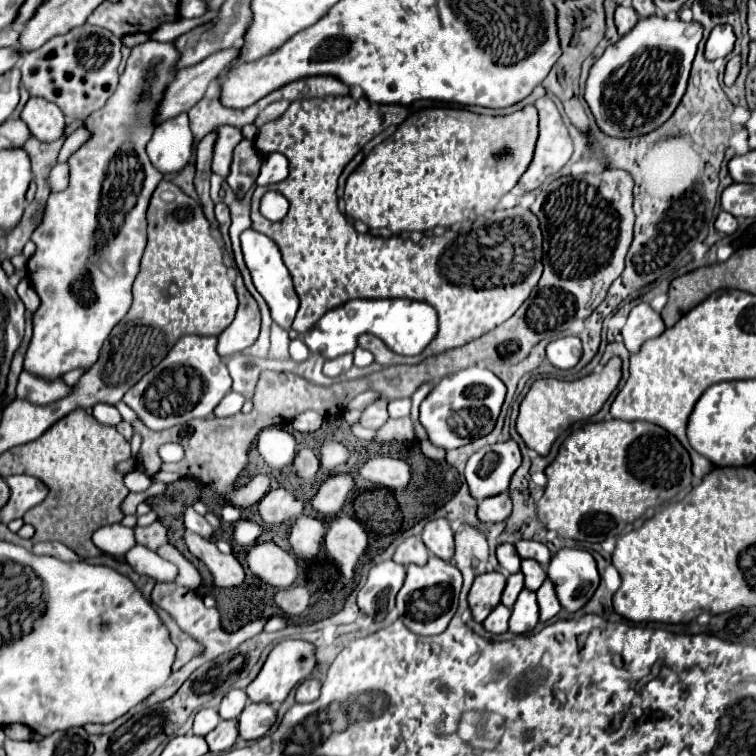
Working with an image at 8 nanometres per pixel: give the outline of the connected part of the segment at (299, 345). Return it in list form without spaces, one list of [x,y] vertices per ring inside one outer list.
[[[292,339],[292,341],[290,341],[290,359],[292,359],[292,361],[302,363],[302,361],[308,359],[308,355],[310,355],[310,351],[308,351],[308,347],[304,345],[302,339]]]

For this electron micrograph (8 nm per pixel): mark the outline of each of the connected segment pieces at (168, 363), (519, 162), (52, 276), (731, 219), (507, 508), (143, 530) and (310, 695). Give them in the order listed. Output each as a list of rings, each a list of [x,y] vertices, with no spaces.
[[[184,335],[172,351],[144,375],[128,393],[124,403],[136,411],[138,419],[152,431],[164,431],[174,425],[206,417],[230,391],[232,379],[222,357],[216,353],[216,337]]]
[[[528,105],[506,117],[476,115],[466,109],[450,109],[450,107],[422,109],[410,115],[394,131],[394,135],[376,145],[362,161],[362,165],[348,177],[344,189],[344,211],[346,215],[350,215],[356,221],[362,221],[370,229],[388,229],[394,235],[402,231],[424,233],[438,225],[450,227],[454,223],[470,219],[472,213],[482,215],[487,212],[489,217],[494,217],[498,221],[506,219],[506,211],[514,207],[524,209],[519,200],[513,197],[510,189],[514,189],[522,173],[532,163],[536,141],[538,141],[538,111],[534,105]]]
[[[148,39],[132,47],[126,61],[120,85],[108,99],[104,109],[94,111],[86,119],[90,139],[76,149],[70,159],[70,185],[62,193],[52,193],[46,201],[48,213],[32,233],[36,253],[28,261],[28,277],[42,305],[34,313],[34,335],[26,351],[24,369],[38,379],[56,381],[72,369],[88,371],[100,355],[102,343],[110,331],[126,317],[132,305],[132,283],[140,271],[142,253],[146,247],[146,211],[154,189],[160,183],[160,173],[152,169],[146,155],[146,143],[158,127],[158,109],[164,93],[176,77],[180,53],[174,43],[158,43]]]
[[[720,211],[718,213],[718,217],[716,217],[716,229],[720,231],[720,233],[726,233],[726,235],[730,235],[730,233],[734,233],[736,231],[736,227],[738,227],[738,221],[736,221],[736,217],[734,215],[730,215],[730,213],[726,213],[726,211]]]
[[[500,493],[500,497],[488,497],[488,501],[480,501],[478,519],[482,523],[498,523],[506,521],[512,513],[512,501],[508,493]]]
[[[154,521],[148,527],[134,527],[134,531],[136,531],[136,541],[148,549],[158,549],[160,545],[168,543],[166,527],[160,521]]]
[[[306,679],[296,689],[296,701],[298,703],[312,703],[320,697],[320,689],[322,689],[322,683],[318,679]]]

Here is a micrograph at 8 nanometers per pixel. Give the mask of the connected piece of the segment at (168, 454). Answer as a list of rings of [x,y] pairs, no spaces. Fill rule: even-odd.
[[[168,443],[168,445],[162,445],[160,447],[160,457],[162,457],[162,461],[180,461],[182,457],[184,457],[184,449],[182,449],[182,445],[178,445],[178,443]]]

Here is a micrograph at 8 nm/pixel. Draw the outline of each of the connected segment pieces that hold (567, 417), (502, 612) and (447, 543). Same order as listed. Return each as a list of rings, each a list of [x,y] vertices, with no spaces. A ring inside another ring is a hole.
[[[614,357],[606,363],[602,373],[592,373],[576,381],[560,381],[554,377],[544,377],[532,383],[530,391],[520,403],[520,413],[516,419],[516,431],[524,439],[524,443],[534,449],[538,455],[548,455],[550,445],[554,439],[574,421],[588,419],[600,411],[600,407],[606,403],[606,399],[612,395],[612,391],[620,383],[620,359]]]
[[[502,603],[486,617],[486,621],[482,623],[486,631],[490,633],[496,633],[496,635],[502,635],[508,631],[508,619],[510,619],[510,609],[504,607]]]
[[[434,519],[428,521],[422,531],[422,541],[428,547],[428,551],[442,561],[450,561],[454,555],[454,533],[450,529],[450,523],[446,519]]]

